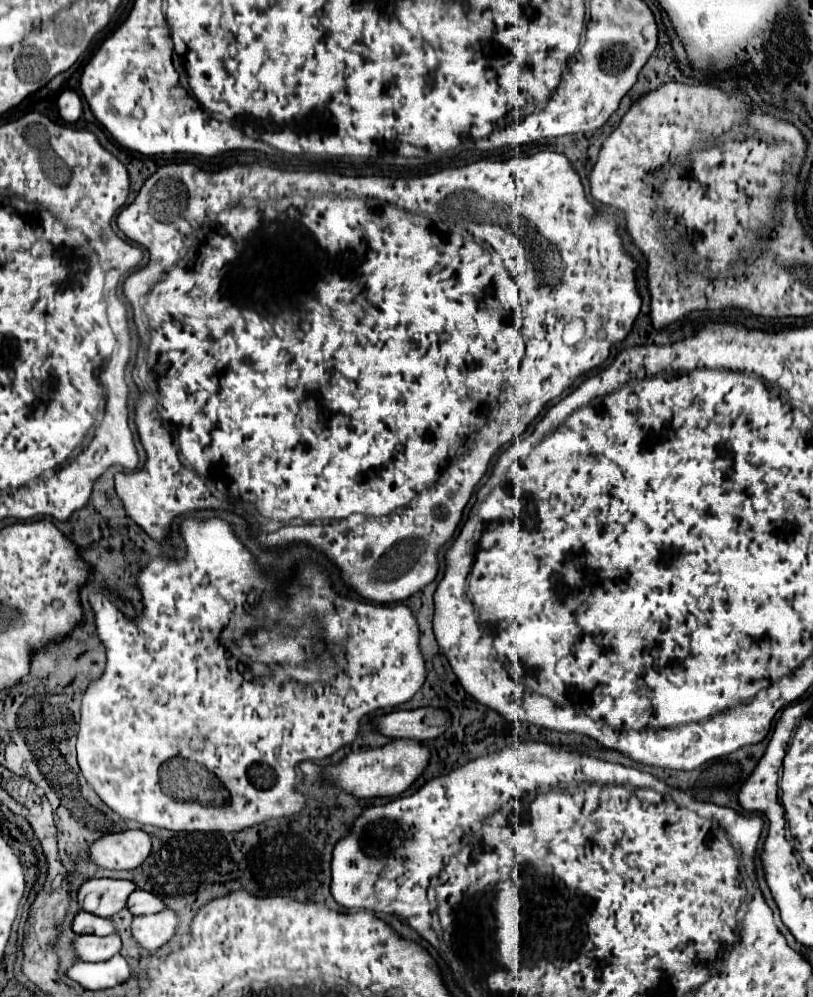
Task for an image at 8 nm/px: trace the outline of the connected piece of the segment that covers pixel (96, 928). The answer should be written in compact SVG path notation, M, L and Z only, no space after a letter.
M79 911L71 923L71 931L75 935L83 935L83 933L91 933L91 935L111 935L115 933L113 923L105 917L97 917L91 915L87 911Z

